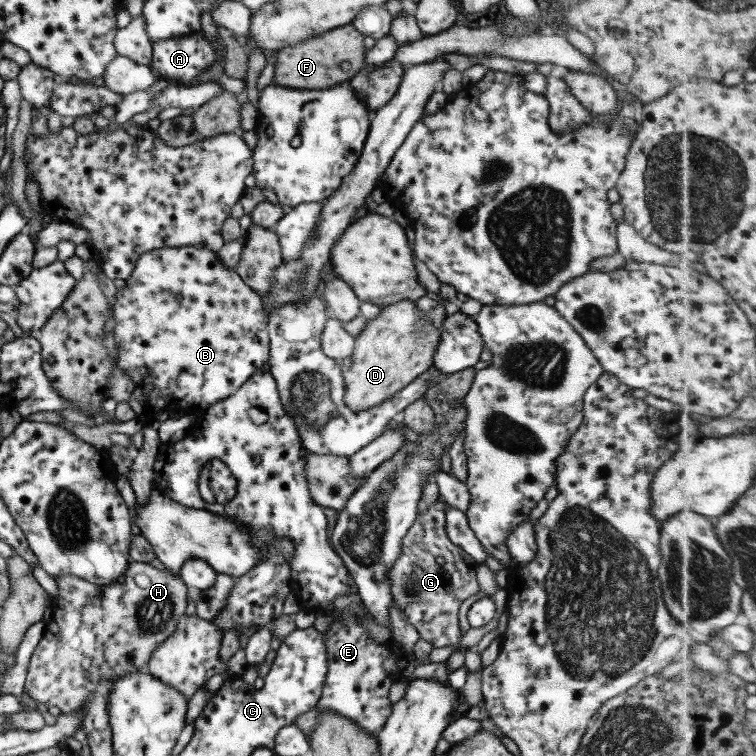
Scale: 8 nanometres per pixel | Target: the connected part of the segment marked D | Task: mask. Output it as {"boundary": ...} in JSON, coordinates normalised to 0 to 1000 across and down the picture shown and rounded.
{"boundary":[[[532,397],[501,409],[501,418],[483,423],[483,434],[468,446],[467,468],[450,480],[456,505],[454,532],[467,545],[497,538],[561,493],[571,483],[573,466],[581,452],[582,437],[549,407],[546,397]]]}

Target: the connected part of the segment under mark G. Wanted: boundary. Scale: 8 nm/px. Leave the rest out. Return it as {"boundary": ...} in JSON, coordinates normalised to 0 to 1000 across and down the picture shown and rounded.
{"boundary":[[[575,661],[565,675],[553,677],[546,693],[538,700],[538,705],[530,714],[530,730],[528,730],[525,741],[520,743],[512,763],[517,769],[515,784],[517,784],[520,796],[516,799],[526,802],[536,821],[549,829],[554,844],[563,847],[575,857],[595,854],[599,862],[607,858],[611,841],[604,807],[615,791],[626,788],[634,780],[632,770],[628,769],[628,754],[634,746],[591,712],[589,673],[591,673],[591,665]]]}

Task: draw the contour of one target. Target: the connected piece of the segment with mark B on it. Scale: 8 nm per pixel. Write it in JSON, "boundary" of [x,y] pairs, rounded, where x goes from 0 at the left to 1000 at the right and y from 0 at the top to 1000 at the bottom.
{"boundary":[[[258,325],[197,331],[181,340],[179,352],[173,356],[171,366],[164,373],[163,380],[155,382],[152,390],[149,390],[149,397],[152,397],[148,399],[147,411],[152,427],[149,430],[149,447],[155,452],[155,462],[152,462],[155,484],[165,492],[165,497],[173,500],[173,505],[177,508],[168,534],[171,534],[180,553],[185,557],[205,557],[206,552],[213,549],[214,545],[220,545],[224,549],[243,544],[266,546],[275,537],[287,534],[287,532],[292,532],[292,529],[298,529],[300,524],[308,521],[327,500],[332,499],[335,492],[352,485],[356,447],[352,437],[354,413],[349,407],[349,397],[319,370],[319,366],[313,364],[310,356],[298,353],[292,348],[292,343],[287,340],[286,333],[272,331],[269,327],[259,328]]]}

